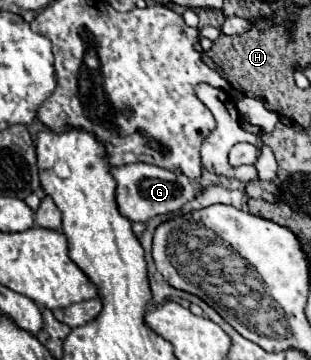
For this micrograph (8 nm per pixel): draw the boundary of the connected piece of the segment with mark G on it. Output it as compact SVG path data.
M133 163L123 167L111 169L113 177L117 179L117 203L119 211L129 217L131 221L143 221L147 223L151 217L177 213L185 203L195 199L201 189L193 185L189 177L183 177L183 173L173 173L169 169L149 165L149 163Z

